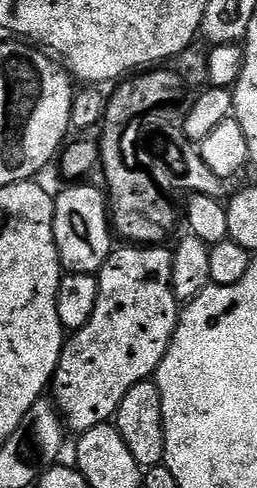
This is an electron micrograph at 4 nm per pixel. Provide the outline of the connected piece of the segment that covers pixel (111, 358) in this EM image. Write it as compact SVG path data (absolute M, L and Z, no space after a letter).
M167 247L123 248L127 249L116 248L99 270L99 294L93 319L66 338L59 366L55 368L53 400L66 428L70 432L72 429L75 435L108 424L114 418L121 399L125 399L125 391L137 383L154 378L179 325L181 303L171 290L172 250Z

